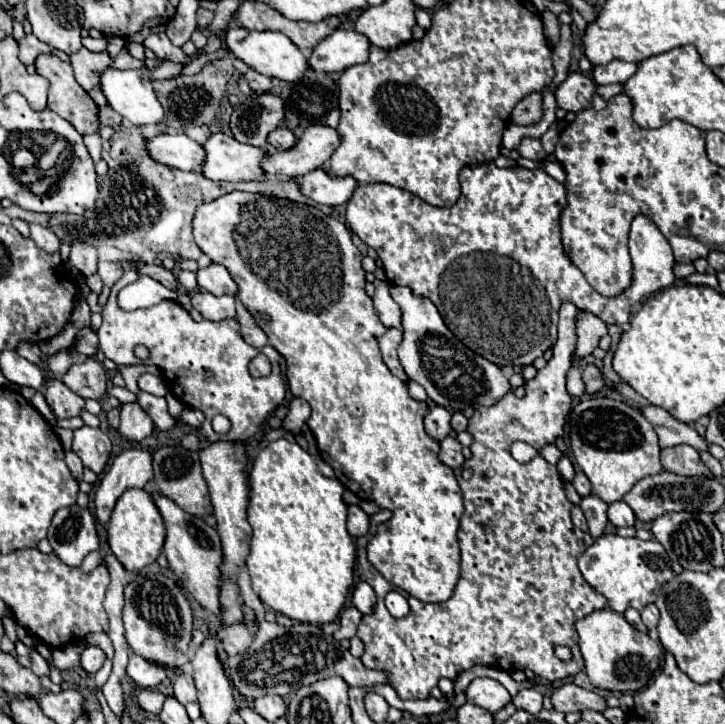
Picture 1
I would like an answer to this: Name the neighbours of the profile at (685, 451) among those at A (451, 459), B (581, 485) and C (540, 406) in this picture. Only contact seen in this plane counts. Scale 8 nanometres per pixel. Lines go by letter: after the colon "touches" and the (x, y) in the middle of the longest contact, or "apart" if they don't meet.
A: apart
B: apart
C: apart

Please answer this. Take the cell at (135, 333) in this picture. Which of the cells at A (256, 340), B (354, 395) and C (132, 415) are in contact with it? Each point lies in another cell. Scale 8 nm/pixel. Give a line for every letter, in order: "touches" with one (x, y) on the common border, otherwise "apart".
A: touches (249, 343)
B: touches (276, 351)
C: apart

